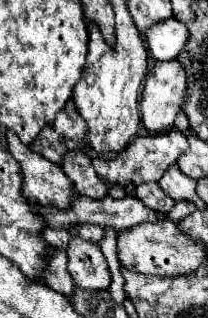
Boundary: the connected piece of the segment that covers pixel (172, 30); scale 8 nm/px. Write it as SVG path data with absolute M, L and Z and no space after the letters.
M170 19L150 27L146 31L146 39L150 53L158 61L168 61L168 59L176 59L178 53L182 53L182 45L186 45L188 33L186 33L186 25L182 25L176 19Z

